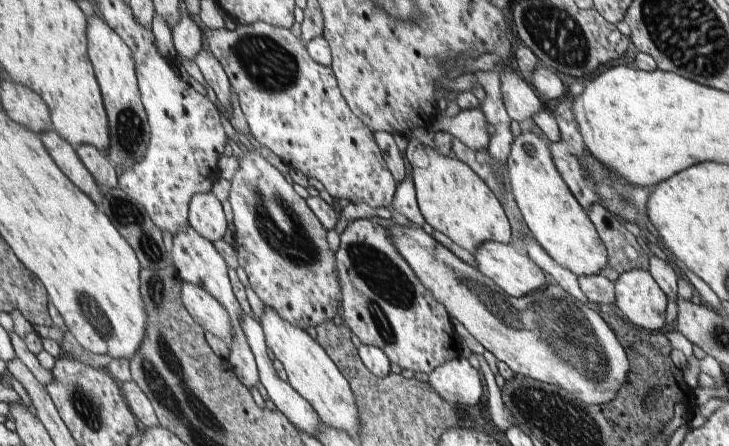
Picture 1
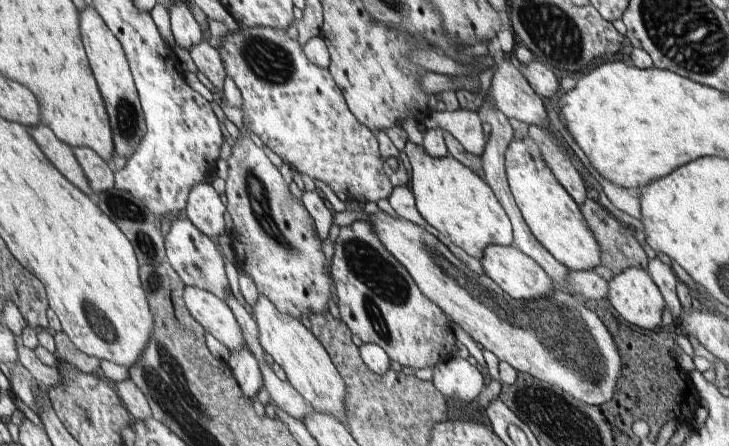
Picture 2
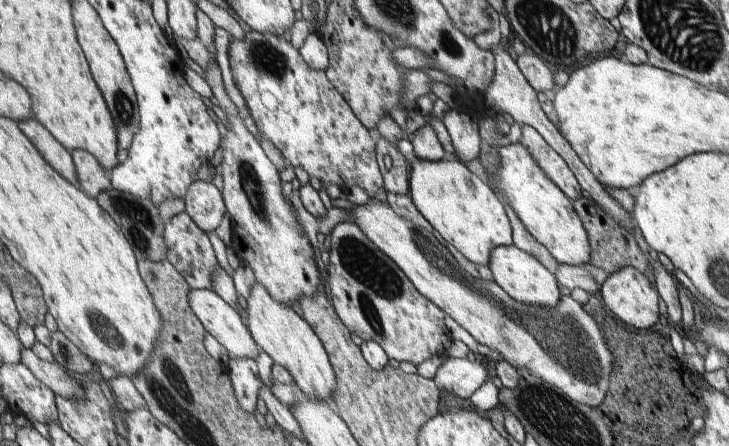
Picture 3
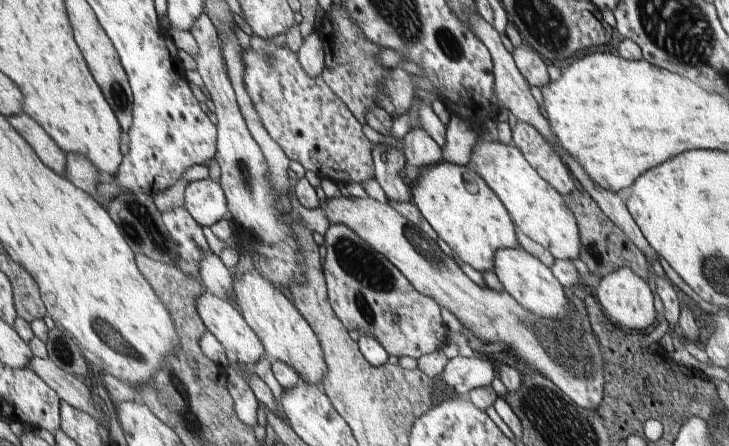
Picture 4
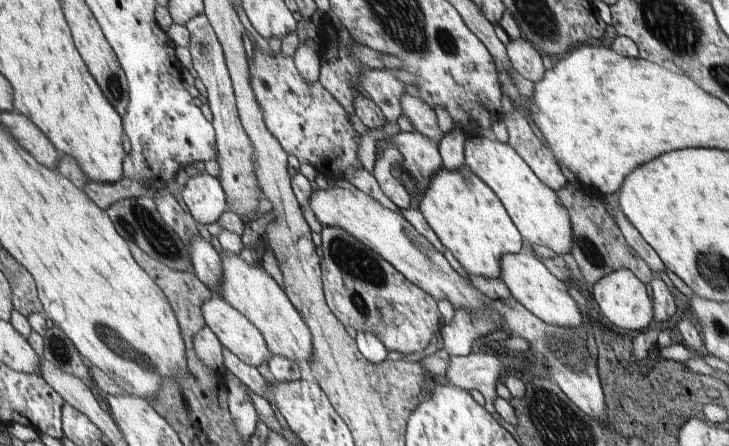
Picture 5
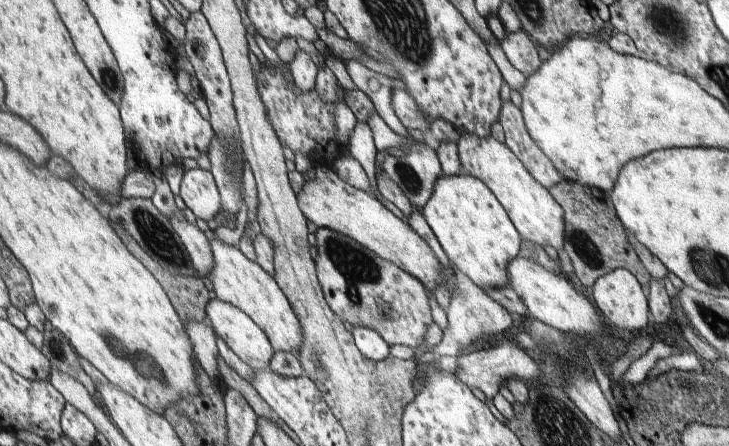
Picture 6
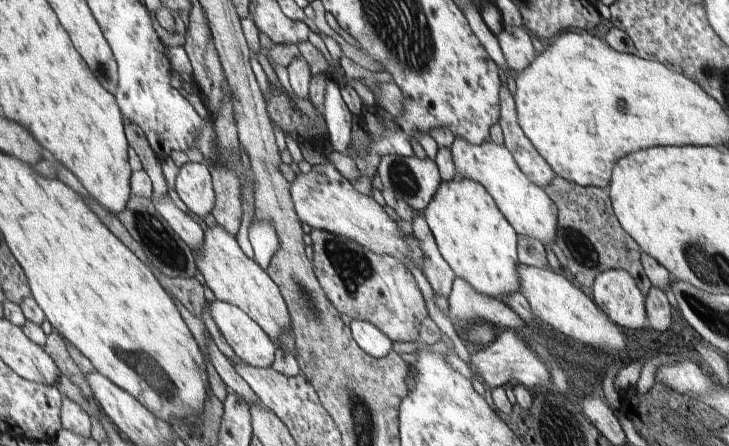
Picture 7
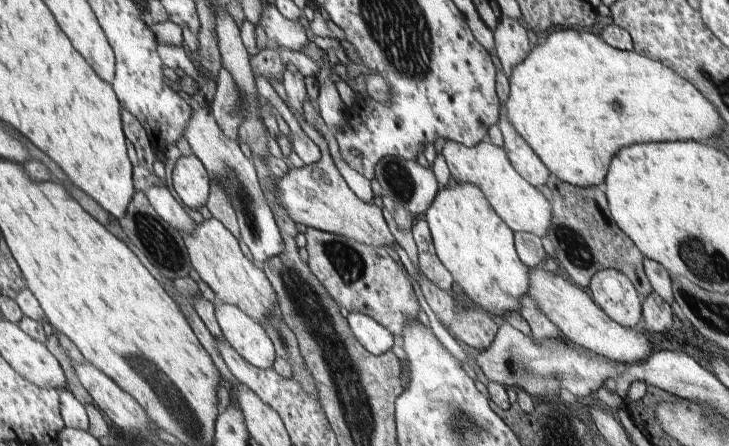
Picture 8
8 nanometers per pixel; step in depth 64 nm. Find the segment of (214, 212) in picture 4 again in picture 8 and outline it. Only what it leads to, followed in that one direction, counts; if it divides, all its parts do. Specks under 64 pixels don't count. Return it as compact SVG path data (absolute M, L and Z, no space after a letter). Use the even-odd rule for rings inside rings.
M195 154L178 158L172 170L172 186L180 200L192 210L206 206L211 193L207 168Z

